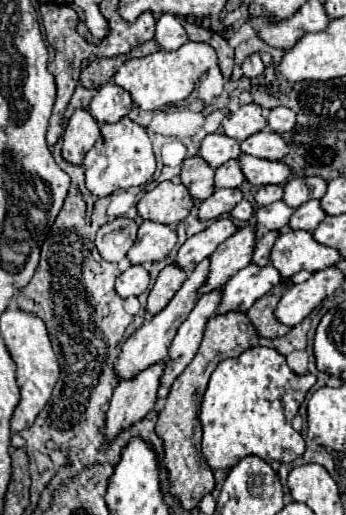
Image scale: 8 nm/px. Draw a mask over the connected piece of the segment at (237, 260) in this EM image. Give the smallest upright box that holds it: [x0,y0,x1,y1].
[199,226,257,296]

